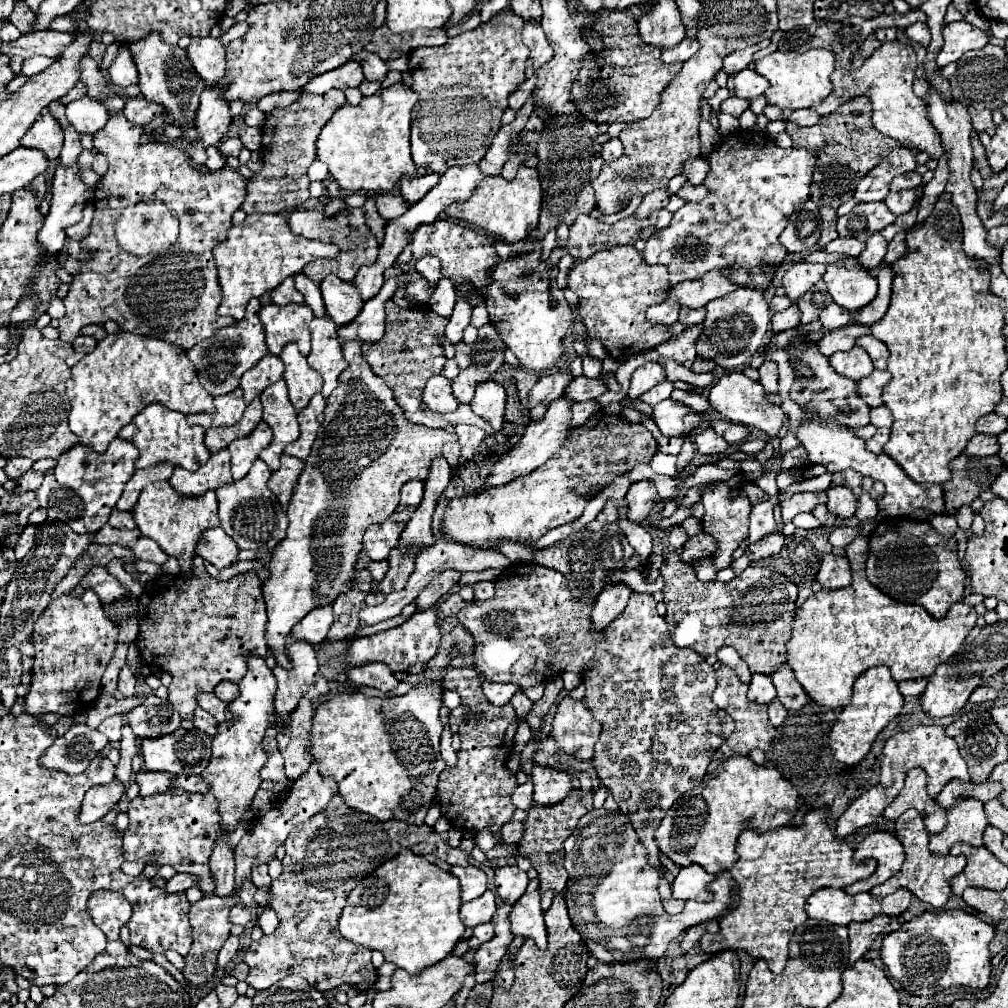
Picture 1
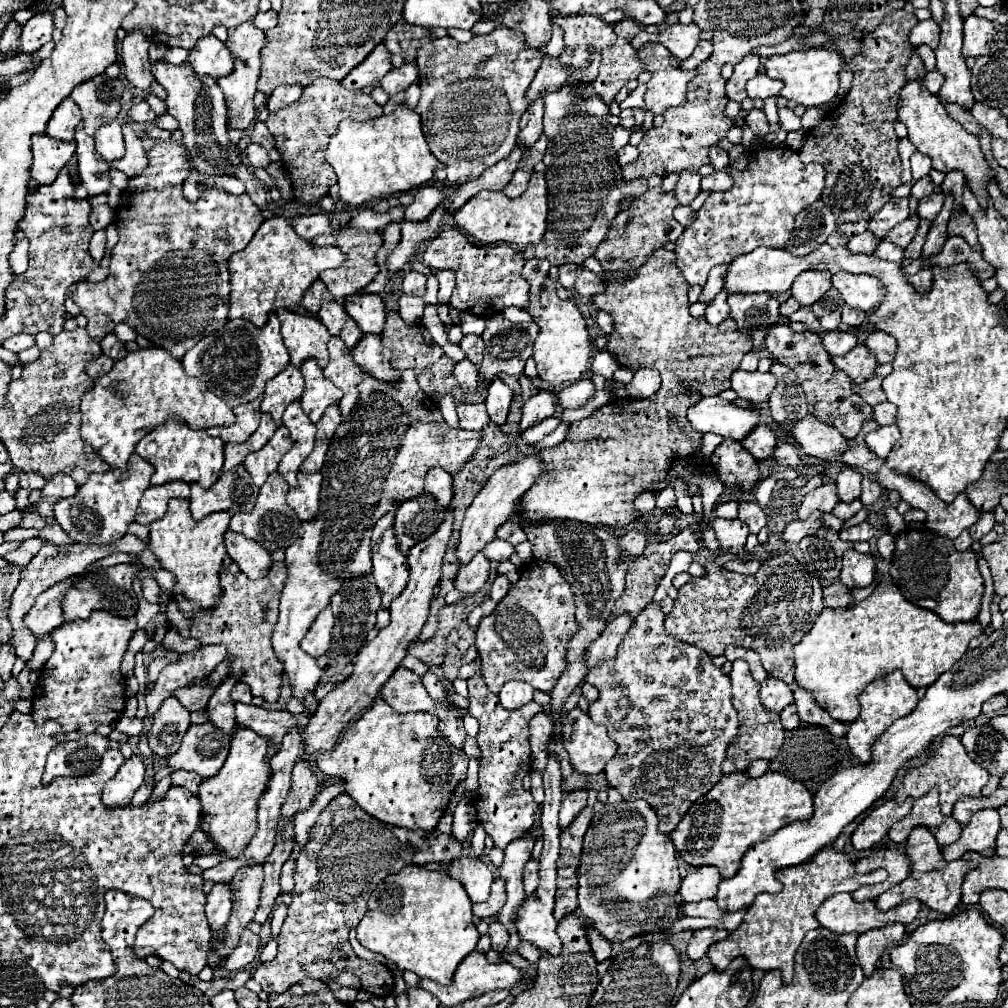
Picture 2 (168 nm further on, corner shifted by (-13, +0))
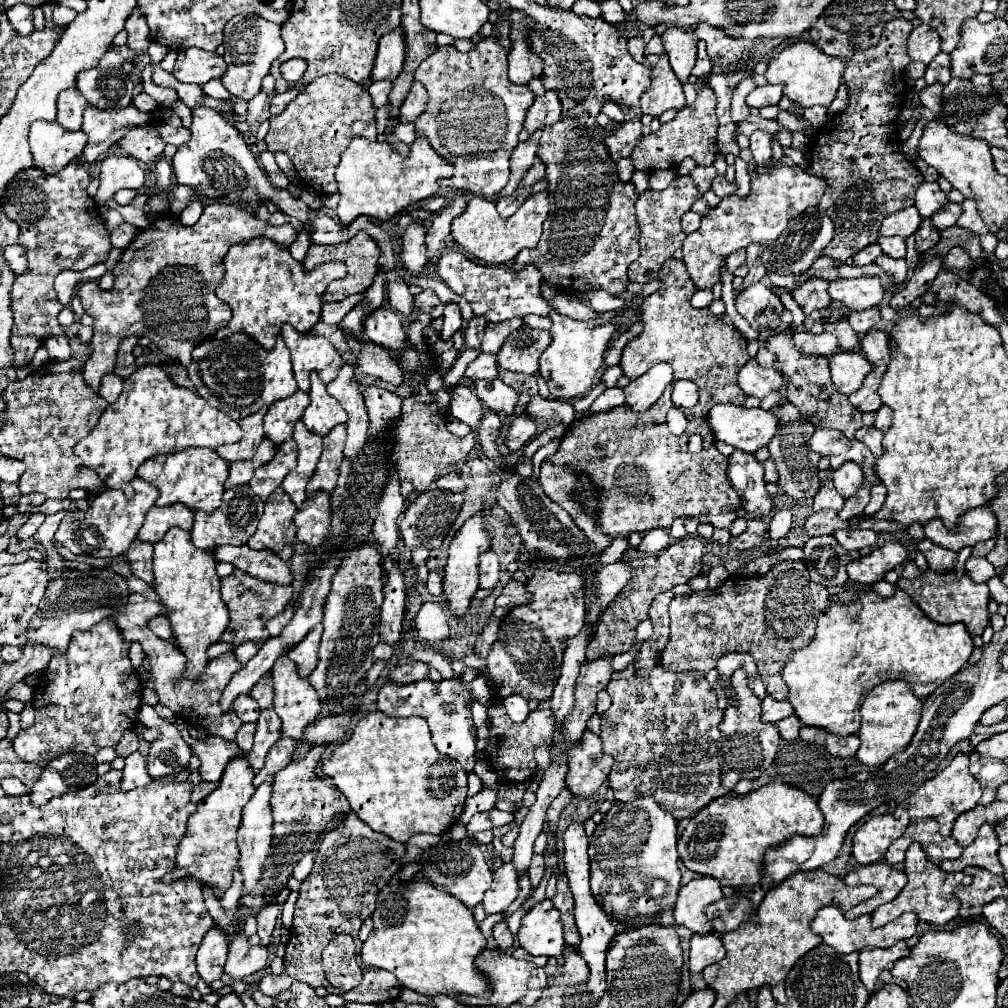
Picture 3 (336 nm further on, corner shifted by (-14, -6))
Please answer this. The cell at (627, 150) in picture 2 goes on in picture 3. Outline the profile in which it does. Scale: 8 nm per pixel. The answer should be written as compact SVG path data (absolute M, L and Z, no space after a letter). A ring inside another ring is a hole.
M630 158L618 160L618 178L620 178L622 182L630 182L632 172L634 172L634 166L632 166L632 160L630 160Z

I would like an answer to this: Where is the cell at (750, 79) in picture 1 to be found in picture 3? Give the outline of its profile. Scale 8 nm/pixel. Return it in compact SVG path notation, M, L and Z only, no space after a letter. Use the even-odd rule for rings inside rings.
M766 84L766 86L754 88L754 92L748 94L746 102L748 102L748 106L764 108L764 106L778 104L780 98L782 98L782 86L780 84Z

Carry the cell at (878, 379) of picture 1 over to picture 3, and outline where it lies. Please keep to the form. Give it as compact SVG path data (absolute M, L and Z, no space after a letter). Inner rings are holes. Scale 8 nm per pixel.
M878 366L866 376L862 388L848 396L852 406L856 406L860 412L876 412L882 406L882 400L878 396L878 386L882 382L884 372L886 372L886 366Z

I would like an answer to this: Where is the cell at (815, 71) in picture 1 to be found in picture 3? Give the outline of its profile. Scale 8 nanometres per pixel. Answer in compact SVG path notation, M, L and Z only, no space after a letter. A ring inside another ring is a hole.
M794 42L786 48L782 48L774 58L768 62L766 80L770 84L782 84L784 94L800 104L802 108L810 106L830 106L836 98L836 90L842 84L844 74L844 62L834 56L826 56L818 46L810 42Z

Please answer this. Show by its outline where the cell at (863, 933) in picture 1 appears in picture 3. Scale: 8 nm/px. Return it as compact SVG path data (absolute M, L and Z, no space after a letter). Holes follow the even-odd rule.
M898 942L896 946L888 950L872 948L872 950L862 950L860 952L860 978L866 990L872 994L876 990L876 980L882 970L892 970L894 962L900 958L906 958L910 954L906 942Z

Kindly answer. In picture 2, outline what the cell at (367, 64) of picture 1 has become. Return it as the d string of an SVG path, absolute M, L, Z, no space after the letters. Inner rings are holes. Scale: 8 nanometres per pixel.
M403 64L401 68L393 68L391 72L385 74L385 78L381 80L383 90L387 90L387 94L397 94L401 90L407 90L411 84L419 82L419 72L415 64Z

